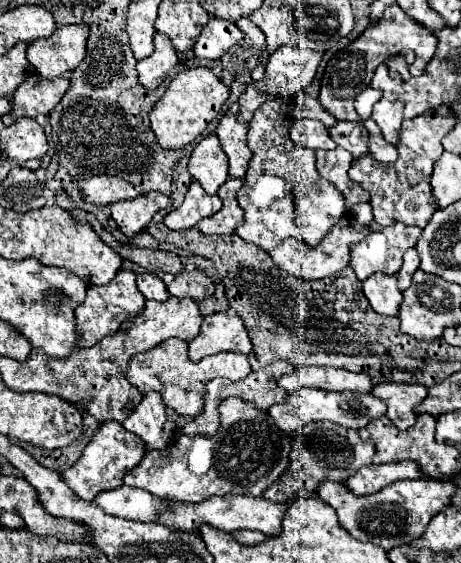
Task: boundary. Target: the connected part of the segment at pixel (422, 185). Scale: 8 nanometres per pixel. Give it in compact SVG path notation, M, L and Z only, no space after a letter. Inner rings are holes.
M422 114L418 118L402 122L396 162L382 164L382 162L376 162L370 154L364 154L364 158L356 158L352 162L348 176L356 184L364 186L366 192L370 192L370 204L374 208L374 220L378 224L384 226L392 222L404 222L408 226L424 228L432 218L434 210L438 210L438 204L430 186L430 174L432 174L434 162L440 158L442 152L444 152L442 144L434 142L434 126L432 122L428 122L428 114Z

